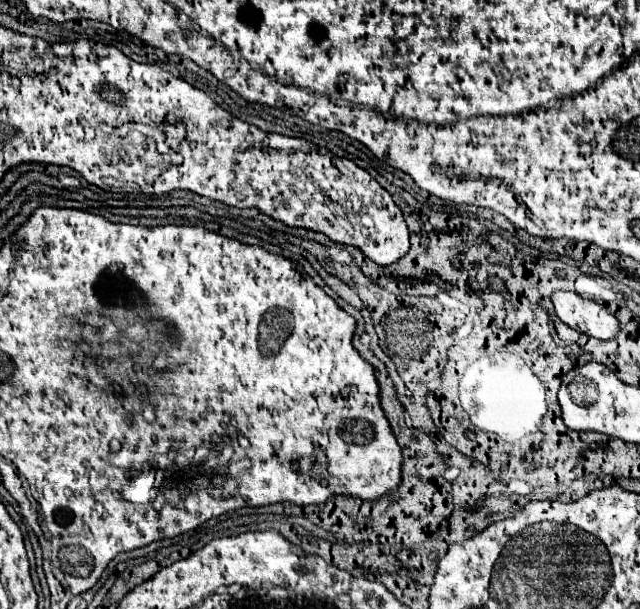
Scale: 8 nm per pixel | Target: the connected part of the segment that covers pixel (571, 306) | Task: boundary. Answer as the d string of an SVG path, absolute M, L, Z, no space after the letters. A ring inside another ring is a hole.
M558 291L552 295L558 317L572 329L594 339L614 339L620 333L620 321L604 305L584 299L578 293Z

